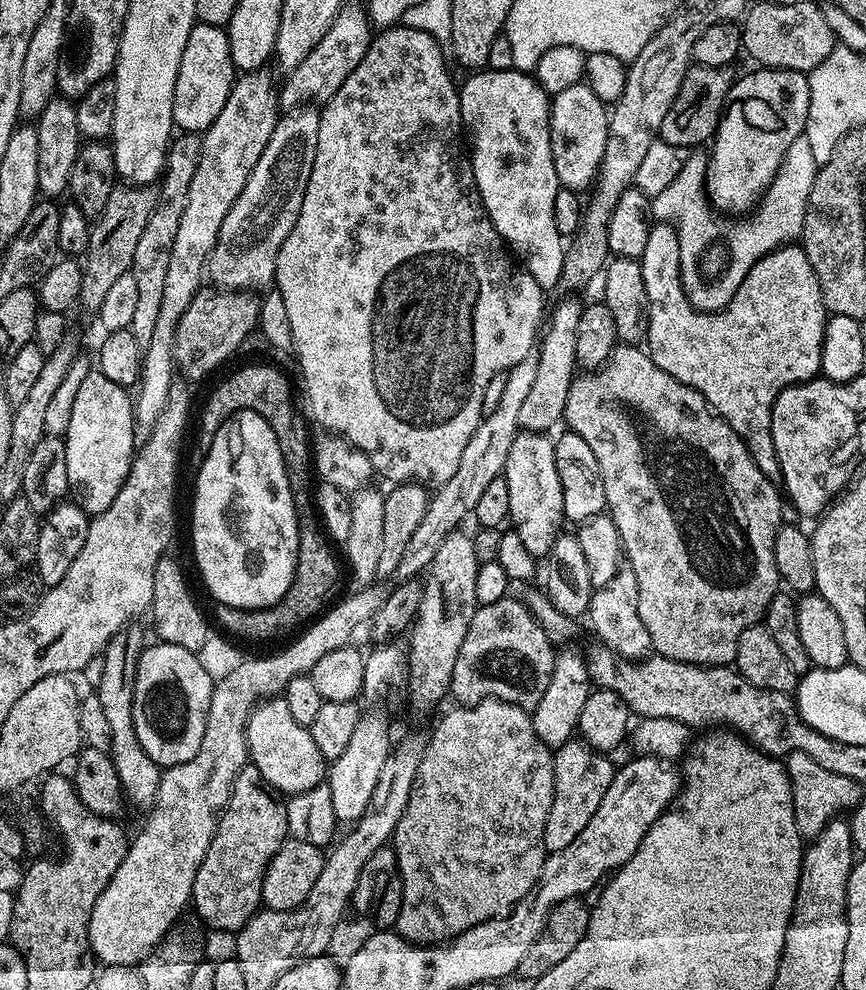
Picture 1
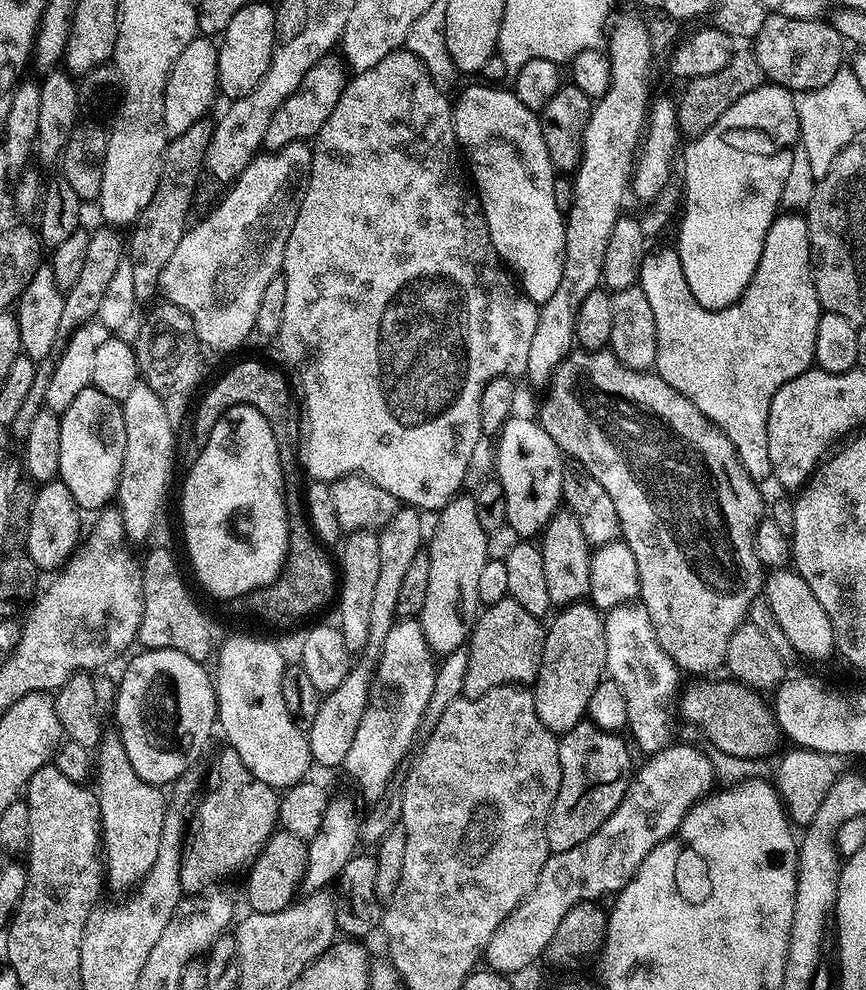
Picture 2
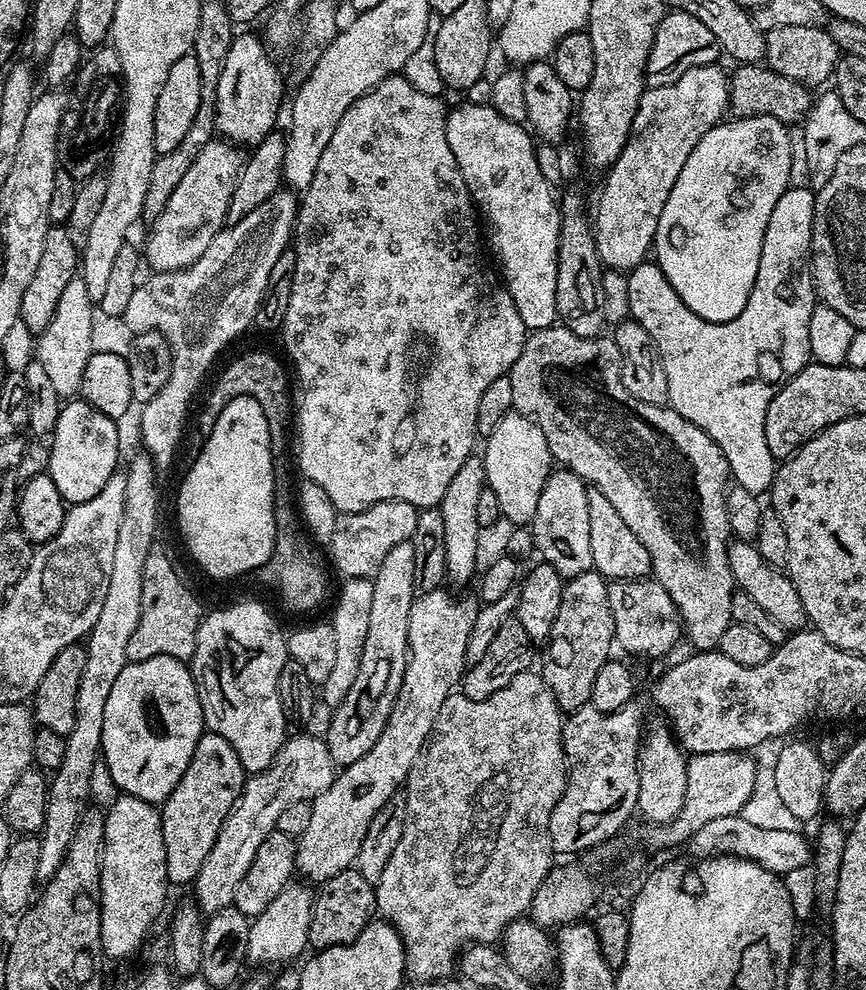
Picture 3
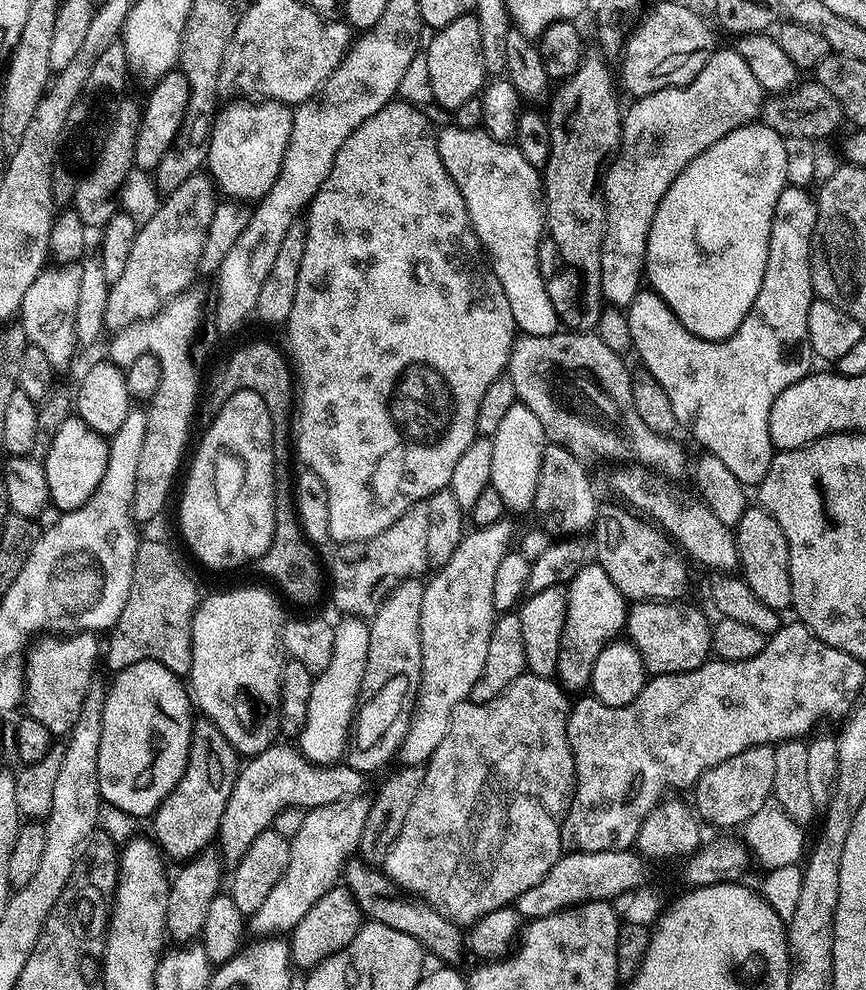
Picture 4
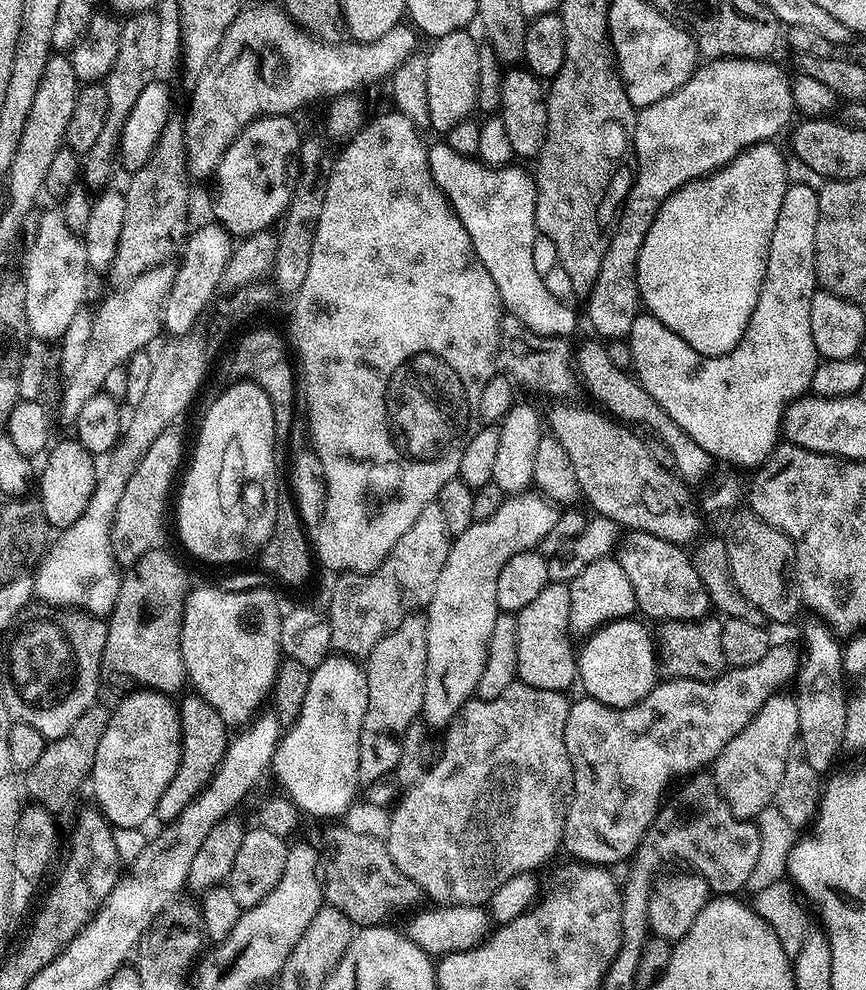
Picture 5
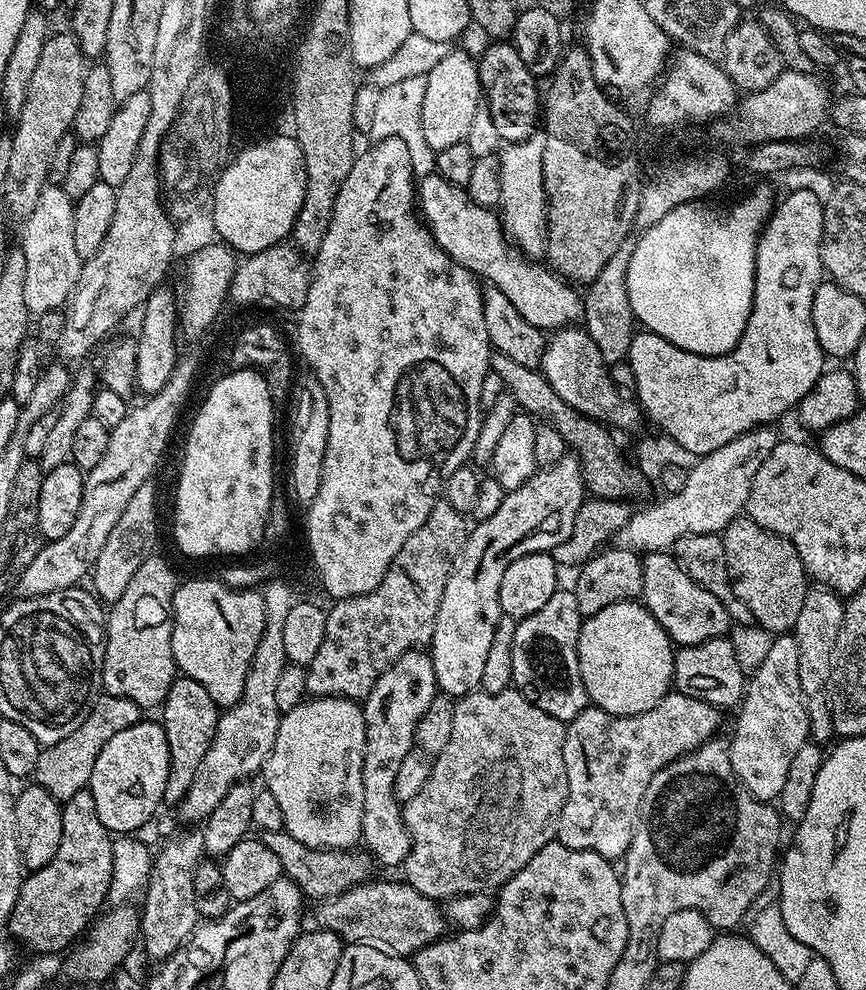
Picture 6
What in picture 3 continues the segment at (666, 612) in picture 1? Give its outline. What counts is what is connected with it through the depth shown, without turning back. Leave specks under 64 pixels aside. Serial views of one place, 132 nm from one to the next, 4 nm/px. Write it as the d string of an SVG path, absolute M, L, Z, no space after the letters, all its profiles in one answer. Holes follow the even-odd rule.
M563 326L535 329L524 341L522 354L518 354L518 362L514 362L512 371L508 373L510 386L514 389L512 407L534 421L542 430L542 434L546 434L546 446L550 446L553 461L557 465L569 468L574 474L578 474L583 478L585 484L602 490L602 494L606 494L606 499L614 505L614 510L618 510L622 522L626 522L626 526L630 526L630 530L634 530L634 538L638 538L638 542L642 542L642 546L646 546L646 550L650 550L651 575L663 586L666 594L670 598L674 598L674 606L680 615L683 635L693 644L691 647L696 650L715 649L722 638L722 630L726 630L726 626L732 623L730 598L733 592L737 591L734 578L730 574L730 562L728 561L728 546L732 530L726 510L726 498L730 487L728 463L722 450L714 442L714 438L710 438L710 434L706 434L706 430L694 426L694 422L688 422L686 418L682 418L682 414L678 414L670 406L651 405L650 402L642 402L638 398L634 398L634 395L630 394L630 391L626 390L620 381L619 371L614 370L613 341L608 338L604 339L603 335L582 338Z

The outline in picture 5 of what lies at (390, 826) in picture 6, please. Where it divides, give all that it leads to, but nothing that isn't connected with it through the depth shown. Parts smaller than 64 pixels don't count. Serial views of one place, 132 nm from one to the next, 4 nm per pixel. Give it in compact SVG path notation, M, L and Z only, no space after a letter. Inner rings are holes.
M420 614L405 615L399 624L389 628L366 657L368 701L360 731L360 771L368 775L369 781L395 773L401 736L418 720L424 707L428 621L416 615Z

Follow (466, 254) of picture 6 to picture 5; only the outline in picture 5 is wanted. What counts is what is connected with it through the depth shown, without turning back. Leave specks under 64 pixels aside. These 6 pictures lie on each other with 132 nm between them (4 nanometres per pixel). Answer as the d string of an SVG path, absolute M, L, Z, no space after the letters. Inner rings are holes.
M446 142L432 144L428 149L430 174L434 182L443 190L444 196L452 204L452 209L458 214L462 226L466 226L466 234L470 234L470 242L486 270L490 270L490 278L494 278L494 286L498 286L500 303L503 311L509 316L518 318L524 327L540 336L571 337L572 308L563 304L554 293L548 289L546 281L540 277L536 269L536 181L520 168L515 166L492 167L476 156L458 154Z

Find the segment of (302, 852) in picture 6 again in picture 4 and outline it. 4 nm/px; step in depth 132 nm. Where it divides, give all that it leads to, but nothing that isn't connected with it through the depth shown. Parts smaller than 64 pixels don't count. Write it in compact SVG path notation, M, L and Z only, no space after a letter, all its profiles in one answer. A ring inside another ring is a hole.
M360 862L349 863L342 873L342 880L351 889L361 912L369 921L382 926L390 926L390 930L402 930L402 934L410 934L410 938L414 938L426 949L429 957L437 956L441 965L459 965L460 955L466 952L466 936L461 925L447 920L442 913L431 908L429 904L413 902L399 895L396 895L397 897L380 896L382 876L375 867L367 867ZM399 898L404 900L399 900Z

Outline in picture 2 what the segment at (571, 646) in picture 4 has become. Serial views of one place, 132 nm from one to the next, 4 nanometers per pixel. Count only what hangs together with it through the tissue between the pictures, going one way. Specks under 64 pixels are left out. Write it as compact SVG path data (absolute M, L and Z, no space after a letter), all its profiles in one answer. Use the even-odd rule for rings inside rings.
M588 602L563 605L544 633L542 662L534 681L534 710L551 732L569 732L585 719L594 690L606 676L604 616Z

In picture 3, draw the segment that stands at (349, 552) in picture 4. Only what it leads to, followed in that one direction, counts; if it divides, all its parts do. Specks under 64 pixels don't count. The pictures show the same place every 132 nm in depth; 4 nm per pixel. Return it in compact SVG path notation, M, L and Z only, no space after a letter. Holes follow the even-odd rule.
M387 500L378 502L361 512L346 512L336 517L333 538L326 545L327 555L333 569L341 572L341 577L371 577L378 570L382 558L398 546L398 542L411 540L418 526L420 512L410 502Z

